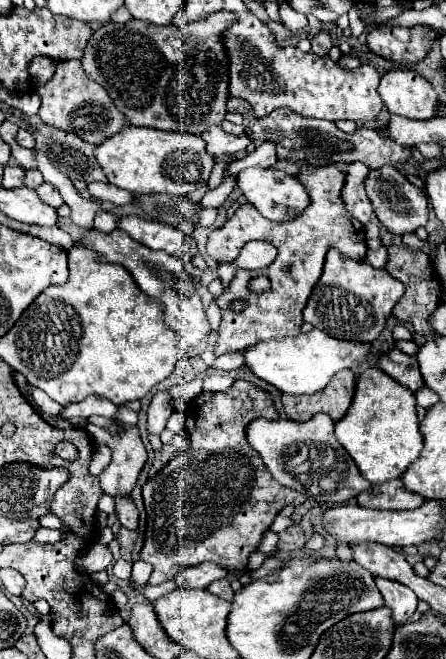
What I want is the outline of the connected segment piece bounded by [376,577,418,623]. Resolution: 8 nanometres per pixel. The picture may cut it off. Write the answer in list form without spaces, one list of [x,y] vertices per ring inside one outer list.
[[[376,577],[376,585],[380,589],[380,593],[384,595],[386,607],[392,609],[392,619],[396,623],[406,623],[408,617],[416,611],[416,603],[418,597],[414,591],[410,591],[406,585],[390,581],[390,579],[382,579]]]

